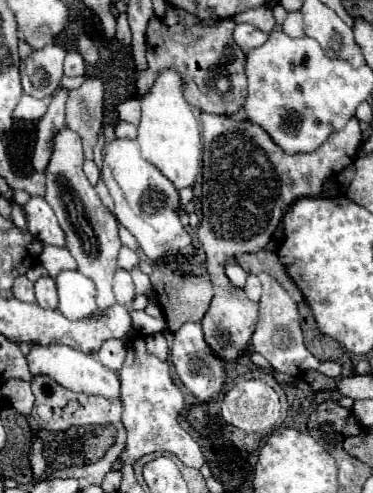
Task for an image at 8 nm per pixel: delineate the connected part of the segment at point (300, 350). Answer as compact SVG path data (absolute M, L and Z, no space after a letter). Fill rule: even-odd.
M266 272L258 274L258 278L262 282L262 298L258 302L260 304L260 320L258 320L256 332L252 336L252 348L256 352L260 352L272 364L272 368L278 372L298 376L300 372L306 372L306 370L318 370L326 376L338 378L342 372L338 362L324 362L322 364L306 350L304 340L302 340L300 322L298 322L298 308L296 308L294 300L288 296L288 292Z

